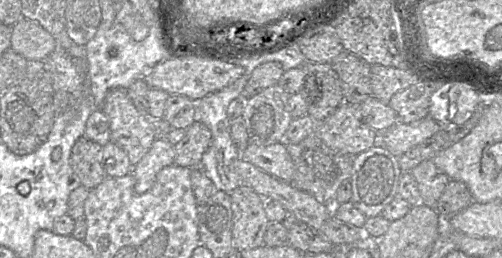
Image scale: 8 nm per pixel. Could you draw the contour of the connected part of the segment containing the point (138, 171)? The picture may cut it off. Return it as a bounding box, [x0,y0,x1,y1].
[133,139,175,193]

